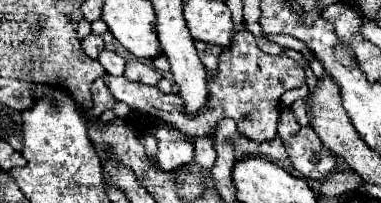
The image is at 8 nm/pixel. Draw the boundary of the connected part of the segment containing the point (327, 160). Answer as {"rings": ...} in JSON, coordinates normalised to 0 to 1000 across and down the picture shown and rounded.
{"rings":[[[745,532],[735,562],[730,670],[740,680],[751,749],[772,798],[772,828],[798,877],[840,887],[856,877],[882,828],[882,778],[871,739],[861,739],[845,709],[845,690],[814,621],[808,640],[793,631],[756,532]]]}

